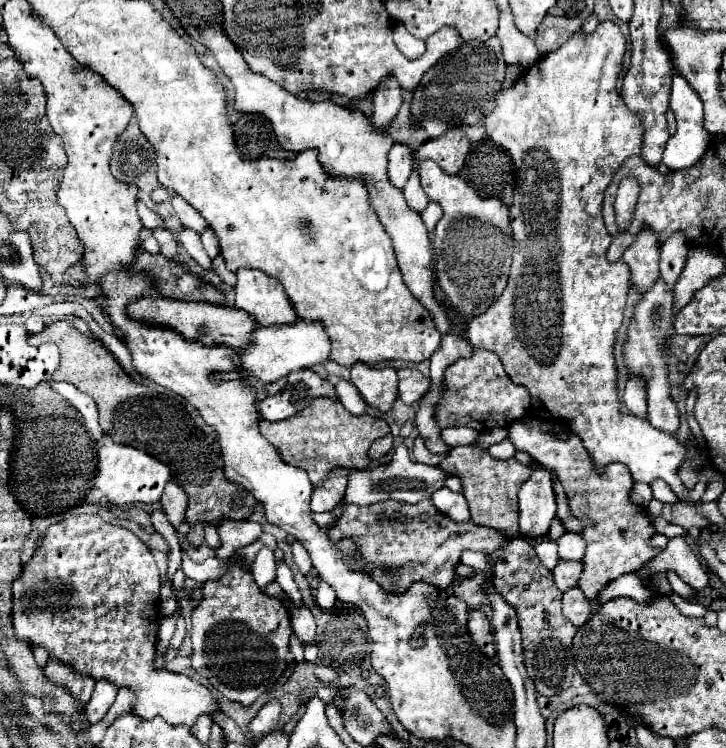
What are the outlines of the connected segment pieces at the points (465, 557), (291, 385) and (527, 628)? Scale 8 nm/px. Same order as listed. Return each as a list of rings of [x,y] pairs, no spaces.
[[[464,550],[462,556],[460,556],[460,562],[462,564],[468,564],[468,566],[474,566],[478,570],[488,570],[488,556],[480,554],[480,552],[472,552],[472,550]]]
[[[306,368],[300,372],[288,374],[288,386],[278,394],[264,398],[258,404],[258,410],[264,420],[278,422],[278,420],[292,418],[294,414],[310,406],[312,400],[322,396],[330,398],[332,402],[340,400],[336,394],[336,388],[330,382],[320,378],[314,370]]]
[[[512,538],[508,546],[502,548],[500,558],[492,570],[492,584],[498,594],[506,600],[510,608],[516,610],[518,626],[522,634],[522,654],[528,676],[536,684],[536,690],[544,696],[554,696],[566,690],[574,676],[574,660],[572,660],[572,638],[576,634],[576,626],[568,622],[562,614],[560,598],[552,572],[538,560],[534,546],[524,542],[522,538]]]

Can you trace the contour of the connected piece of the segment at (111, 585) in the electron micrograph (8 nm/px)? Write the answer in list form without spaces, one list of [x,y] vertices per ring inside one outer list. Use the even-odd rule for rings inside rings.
[[[70,516],[46,530],[32,560],[24,564],[22,576],[12,584],[14,632],[28,644],[48,648],[50,658],[74,664],[80,672],[86,672],[96,680],[110,678],[118,686],[132,688],[136,692],[136,716],[146,720],[162,716],[170,726],[182,726],[192,732],[200,716],[214,716],[220,708],[210,688],[204,684],[152,666],[160,626],[160,584],[154,556],[136,534],[122,526],[108,524],[100,520],[100,516]]]

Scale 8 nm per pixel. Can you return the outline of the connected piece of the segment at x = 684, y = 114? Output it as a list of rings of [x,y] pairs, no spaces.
[[[674,74],[672,80],[672,94],[670,94],[670,108],[676,116],[677,130],[673,137],[670,137],[664,150],[662,162],[670,170],[682,170],[696,164],[706,153],[706,130],[703,126],[703,103],[696,90],[686,82],[682,74]]]

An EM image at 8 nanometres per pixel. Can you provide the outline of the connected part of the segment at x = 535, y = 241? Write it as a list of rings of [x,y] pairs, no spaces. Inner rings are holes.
[[[612,22],[600,24],[598,30],[594,30],[588,36],[576,34],[572,36],[566,44],[562,44],[558,50],[542,56],[534,66],[530,66],[526,70],[524,76],[520,76],[510,88],[504,88],[498,92],[496,96],[496,108],[484,118],[486,124],[486,136],[494,144],[492,152],[474,152],[476,156],[470,156],[466,160],[466,166],[462,168],[460,176],[474,188],[474,192],[482,198],[512,198],[512,206],[510,206],[510,226],[512,226],[512,234],[514,234],[514,256],[512,256],[512,268],[510,268],[510,278],[508,278],[508,286],[502,292],[502,296],[480,316],[472,318],[468,322],[468,338],[474,344],[474,348],[486,348],[490,352],[494,352],[502,364],[504,370],[508,372],[508,376],[512,378],[512,382],[522,384],[530,390],[532,396],[532,406],[530,410],[542,418],[542,420],[562,420],[562,422],[570,422],[572,432],[576,432],[584,446],[590,450],[590,456],[594,458],[596,468],[602,472],[606,464],[610,462],[622,462],[628,466],[634,482],[654,482],[654,480],[664,480],[674,494],[688,496],[688,490],[684,488],[680,476],[678,476],[678,468],[680,464],[686,460],[686,446],[682,442],[676,440],[674,434],[656,430],[647,419],[641,419],[631,414],[622,414],[620,412],[620,400],[616,394],[616,364],[614,364],[614,340],[616,340],[616,332],[622,324],[622,310],[624,310],[624,302],[626,302],[626,294],[630,288],[630,270],[628,264],[624,264],[622,260],[618,262],[610,262],[606,258],[606,250],[610,244],[610,236],[606,232],[604,220],[602,220],[602,196],[604,190],[608,188],[610,180],[614,178],[614,174],[618,172],[618,168],[622,166],[622,162],[632,156],[632,154],[640,154],[640,142],[642,142],[642,126],[640,120],[634,112],[628,110],[628,106],[624,104],[624,100],[618,94],[616,82],[618,82],[618,74],[622,70],[622,56],[626,50],[626,40],[624,34],[620,32],[620,28]]]

